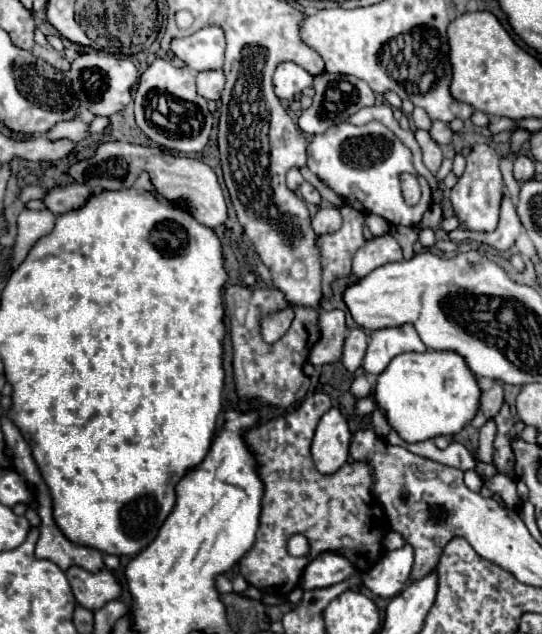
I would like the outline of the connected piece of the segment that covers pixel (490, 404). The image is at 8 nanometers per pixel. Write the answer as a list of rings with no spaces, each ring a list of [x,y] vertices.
[[[493,382],[493,386],[489,390],[481,392],[481,404],[479,404],[479,410],[477,410],[475,418],[471,420],[471,424],[475,428],[481,428],[489,418],[495,418],[501,404],[503,404],[503,384]]]

